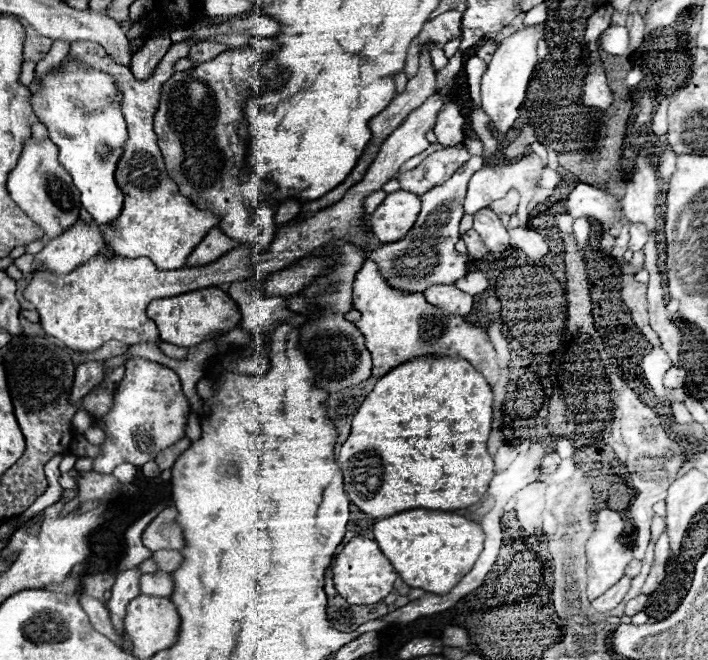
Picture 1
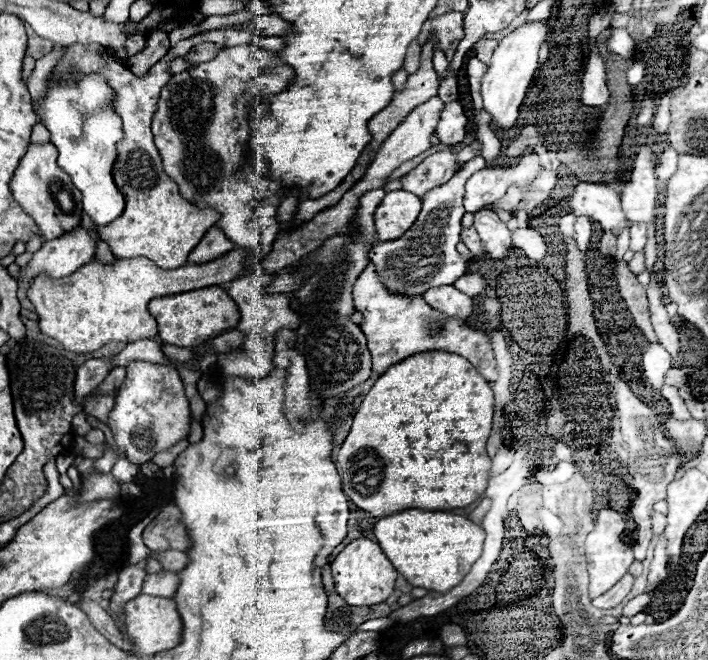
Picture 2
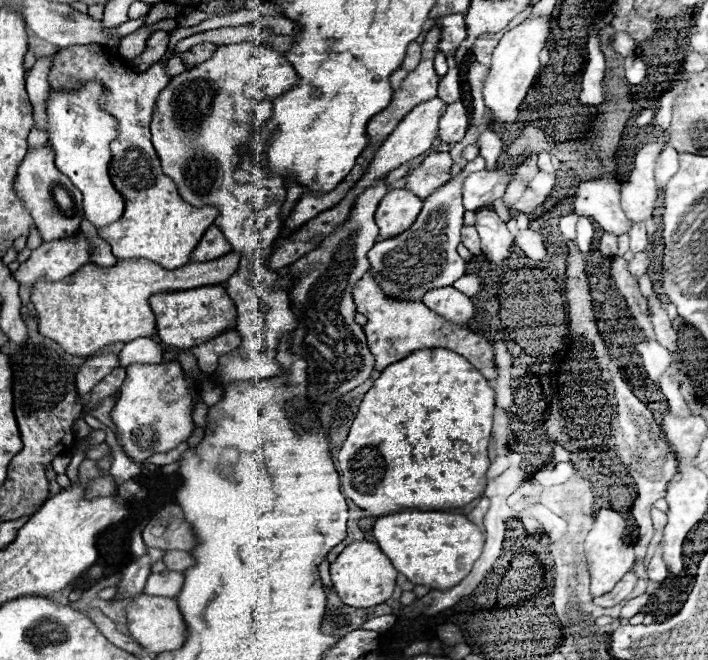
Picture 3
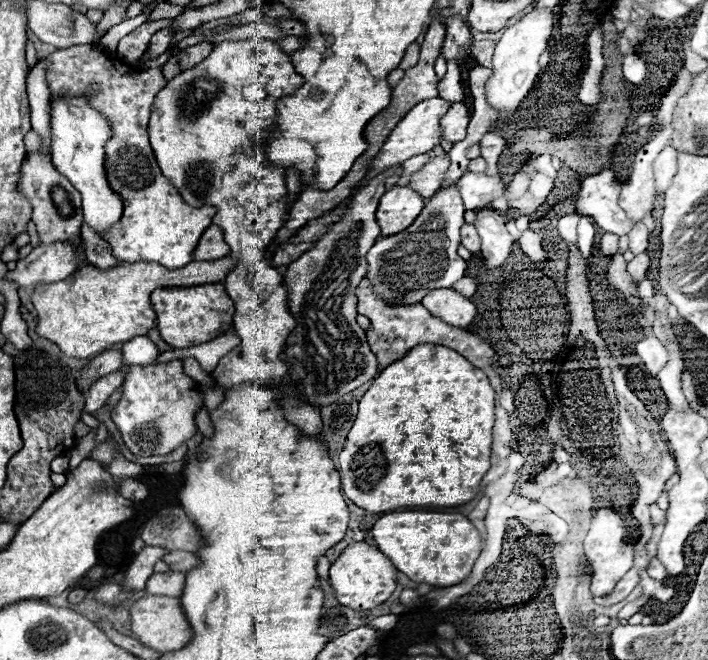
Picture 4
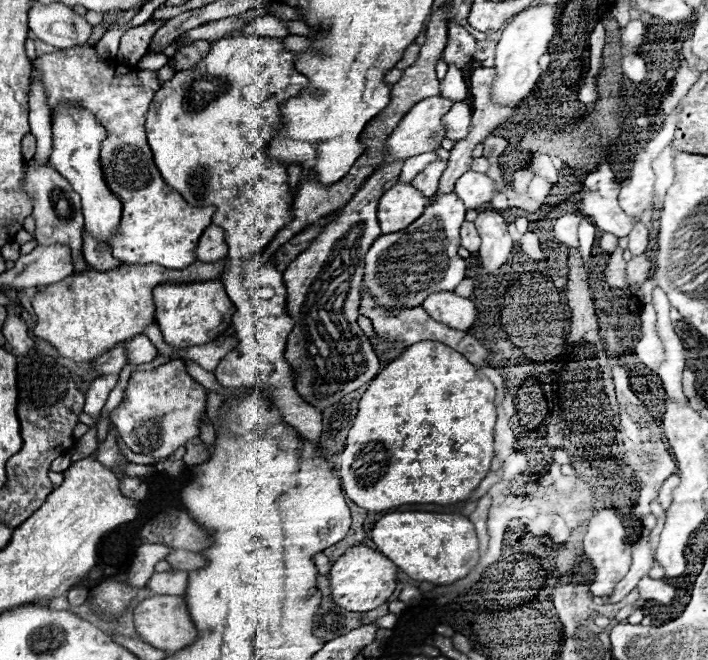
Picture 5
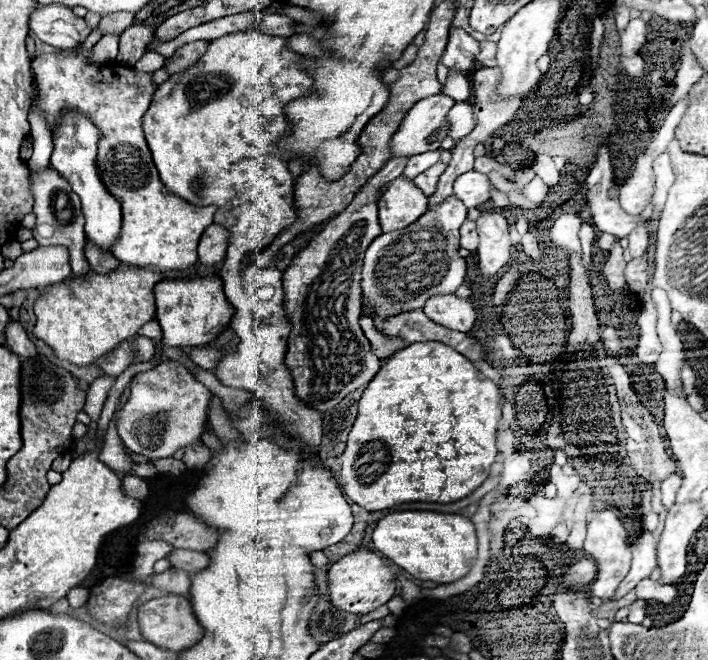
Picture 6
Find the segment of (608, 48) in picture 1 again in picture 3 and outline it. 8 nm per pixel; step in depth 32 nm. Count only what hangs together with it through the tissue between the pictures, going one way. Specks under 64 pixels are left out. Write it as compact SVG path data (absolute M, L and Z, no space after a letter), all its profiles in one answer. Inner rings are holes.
M616 30L616 34L614 34L614 38L612 38L612 48L620 54L620 56L632 56L634 54L634 48L636 48L636 42L628 36L628 32L624 32L624 30Z

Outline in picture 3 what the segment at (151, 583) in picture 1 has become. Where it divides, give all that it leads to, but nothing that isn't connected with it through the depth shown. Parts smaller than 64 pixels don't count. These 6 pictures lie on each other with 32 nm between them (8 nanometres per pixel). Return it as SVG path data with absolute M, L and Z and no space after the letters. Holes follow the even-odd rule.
M164 570L162 574L150 574L144 586L144 594L174 598L180 592L180 588L182 588L182 574Z

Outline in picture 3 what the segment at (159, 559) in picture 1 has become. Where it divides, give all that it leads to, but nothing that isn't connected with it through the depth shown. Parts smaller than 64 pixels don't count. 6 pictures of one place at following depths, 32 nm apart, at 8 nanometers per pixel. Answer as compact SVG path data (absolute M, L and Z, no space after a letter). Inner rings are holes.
M170 550L162 556L162 562L166 564L168 570L176 570L176 572L184 572L188 566L194 564L194 558L188 552L180 552L180 550Z

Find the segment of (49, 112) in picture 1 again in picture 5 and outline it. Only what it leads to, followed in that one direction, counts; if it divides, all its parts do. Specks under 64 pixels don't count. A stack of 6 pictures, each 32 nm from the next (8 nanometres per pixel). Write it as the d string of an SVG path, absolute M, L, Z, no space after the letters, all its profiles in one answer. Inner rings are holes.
M62 104L54 108L52 116L52 154L50 164L72 184L72 188L82 196L82 212L86 220L86 228L100 240L108 242L108 238L114 234L116 226L122 218L122 202L110 194L110 188L106 186L102 178L102 166L100 166L100 148L106 140L106 128L98 118L78 104Z

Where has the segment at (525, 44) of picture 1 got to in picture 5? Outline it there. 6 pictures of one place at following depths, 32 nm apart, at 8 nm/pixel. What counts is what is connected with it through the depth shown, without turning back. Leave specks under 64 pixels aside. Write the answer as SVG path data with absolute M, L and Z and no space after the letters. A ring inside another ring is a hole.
M532 4L524 12L520 12L514 18L514 22L510 22L504 28L502 38L496 46L496 56L494 56L496 78L494 78L492 88L490 88L490 100L492 102L504 104L504 106L518 104L534 88L534 84L538 82L538 78L542 74L542 70L538 68L538 58L548 50L548 42L554 36L556 8L558 8L558 4L554 4L554 6Z

